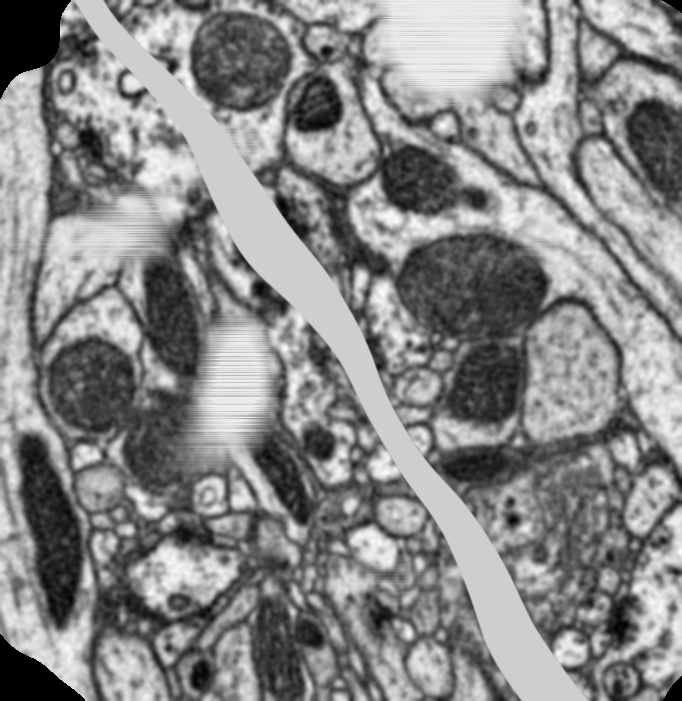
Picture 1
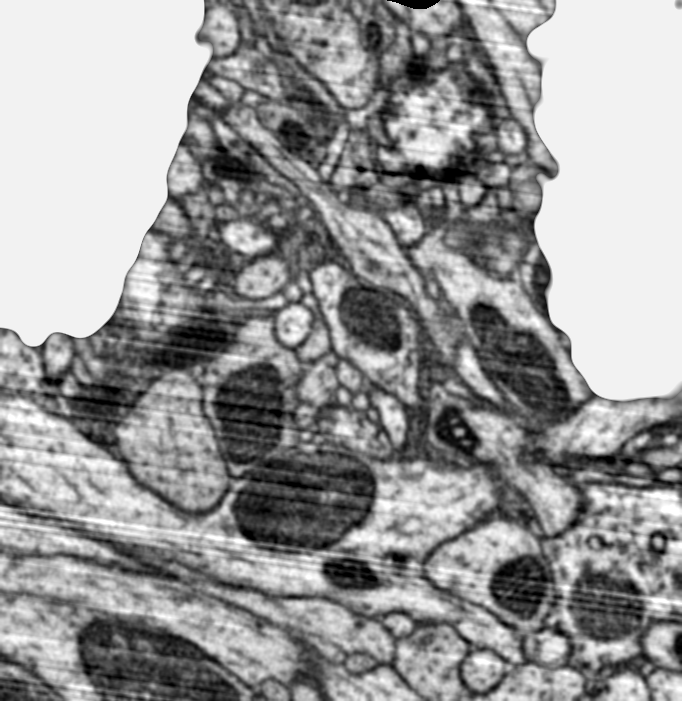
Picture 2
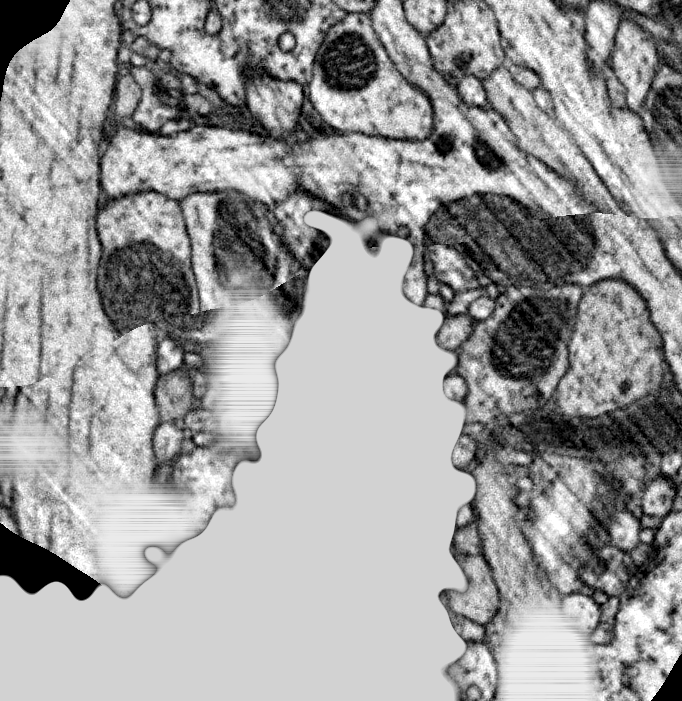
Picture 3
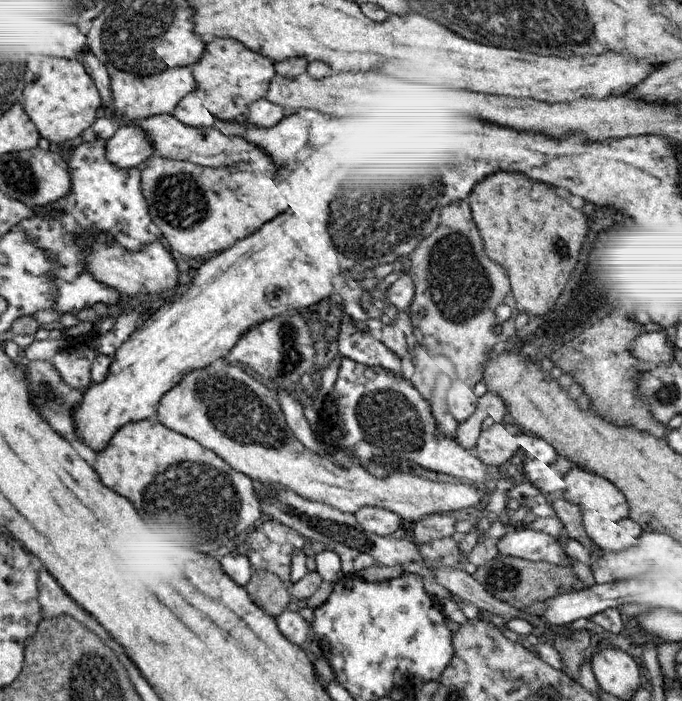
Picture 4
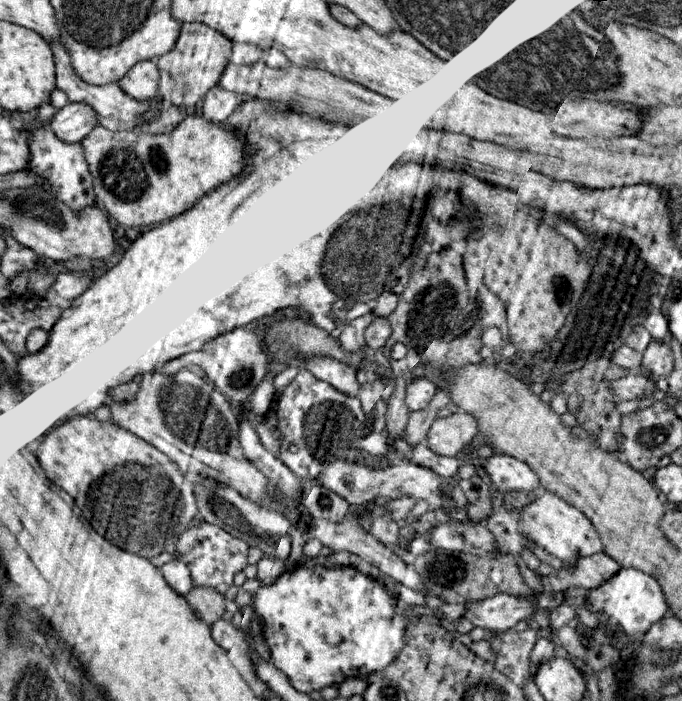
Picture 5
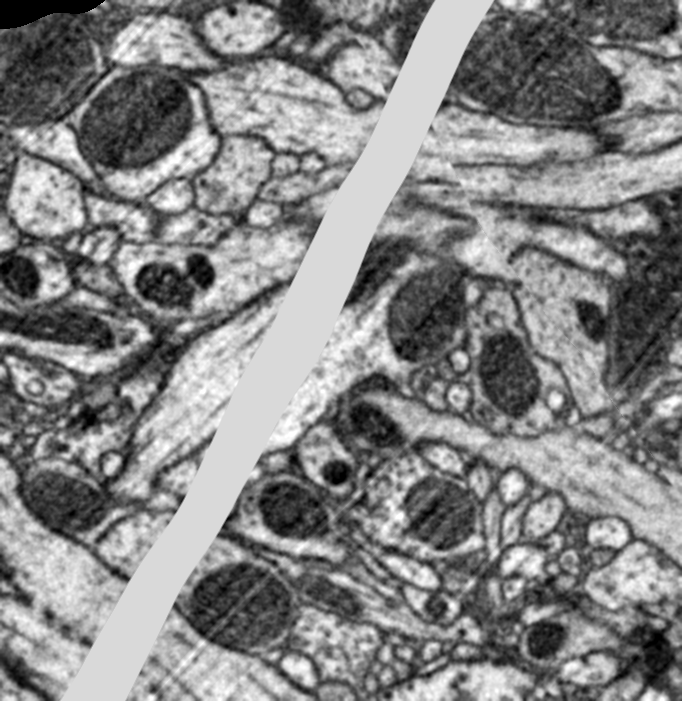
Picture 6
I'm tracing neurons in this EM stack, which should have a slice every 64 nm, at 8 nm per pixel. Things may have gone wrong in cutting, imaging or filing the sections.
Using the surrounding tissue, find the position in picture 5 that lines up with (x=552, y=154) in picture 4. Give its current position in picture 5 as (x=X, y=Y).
(x=562, y=192)

